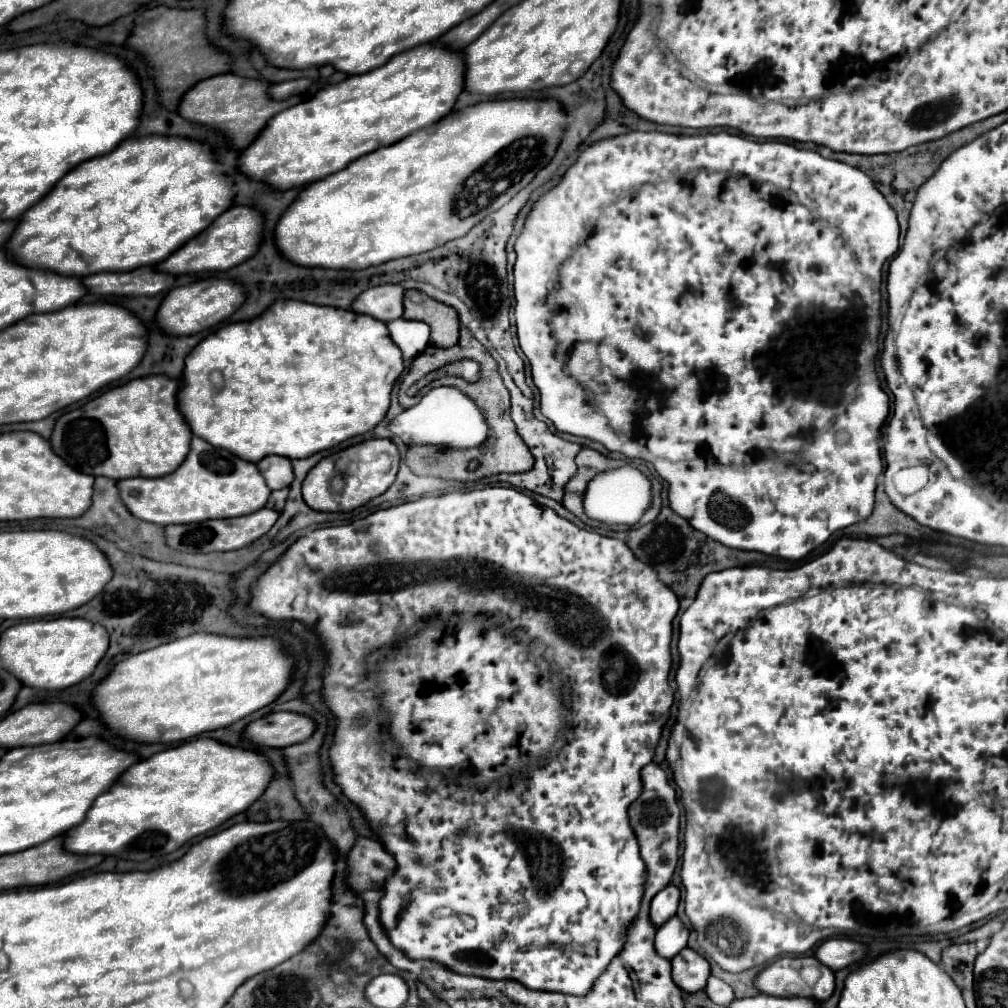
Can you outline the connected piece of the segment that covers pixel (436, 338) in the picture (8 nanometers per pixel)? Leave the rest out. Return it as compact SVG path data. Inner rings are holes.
M407 290L403 296L403 318L421 320L429 324L431 338L429 344L437 348L449 348L459 338L459 318L451 306L445 306L437 300L431 300L423 292Z

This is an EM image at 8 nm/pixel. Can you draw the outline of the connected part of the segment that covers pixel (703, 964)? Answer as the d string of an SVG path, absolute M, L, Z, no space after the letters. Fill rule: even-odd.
M691 948L679 952L671 960L671 964L673 964L673 982L683 992L701 992L711 976L709 962Z

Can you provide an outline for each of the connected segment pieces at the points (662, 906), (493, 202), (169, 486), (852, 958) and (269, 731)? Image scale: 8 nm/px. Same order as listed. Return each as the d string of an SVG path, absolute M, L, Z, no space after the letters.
M669 884L667 888L663 888L663 890L653 898L649 918L651 918L653 924L659 928L659 926L665 924L673 914L677 914L677 906L679 906L679 890Z
M509 98L509 100L487 100L487 102L479 102L467 108L461 108L457 112L451 112L449 116L445 116L443 120L421 128L419 132L409 134L407 138L399 140L397 144L385 146L377 152L371 152L369 156L361 156L355 162L351 162L347 168L317 180L313 184L309 184L309 188L305 188L299 198L285 210L285 214L281 216L277 228L275 228L275 240L277 246L281 250L283 256L289 256L291 262L295 264L303 264L303 266L321 266L321 268L349 268L349 270L363 270L369 268L373 264L383 264L387 260L393 258L401 258L401 256L411 256L411 254L421 254L427 250L433 250L437 246L443 246L455 238L465 236L475 224L479 224L485 216L497 212L501 206L505 206L519 190L523 190L539 170L543 170L555 156L557 152L557 144L561 144L561 132L565 132L565 112L561 112L561 104L557 104L557 100L549 100L549 98Z
M193 436L187 458L173 474L161 478L125 478L117 482L117 488L125 508L133 516L161 526L251 514L263 508L271 494L255 464L233 454L229 460L227 450L215 448L197 436Z
M825 940L817 948L815 958L819 962L823 962L825 966L829 966L831 970L841 970L841 968L847 968L849 964L865 958L867 954L869 954L869 950L861 942L853 942L853 940Z
M273 712L261 720L255 720L247 726L245 738L273 748L285 748L291 744L305 742L315 732L315 722L297 712Z

